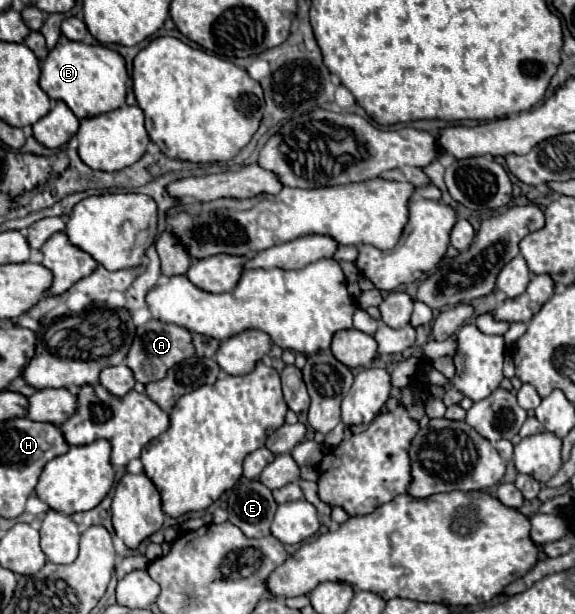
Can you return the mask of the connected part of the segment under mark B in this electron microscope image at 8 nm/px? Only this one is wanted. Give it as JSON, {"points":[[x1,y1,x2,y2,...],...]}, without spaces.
{"points":[[60,41,42,63,40,87,50,99,64,101,78,119,114,111,126,99,126,63,124,57,104,45,84,45,78,41]]}

